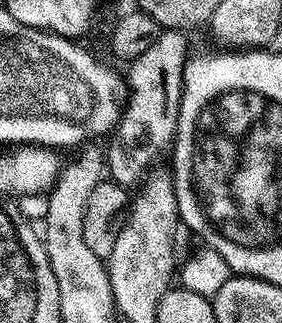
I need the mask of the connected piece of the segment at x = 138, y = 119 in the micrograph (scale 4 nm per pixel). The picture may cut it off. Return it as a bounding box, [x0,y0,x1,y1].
[104,29,191,186]

